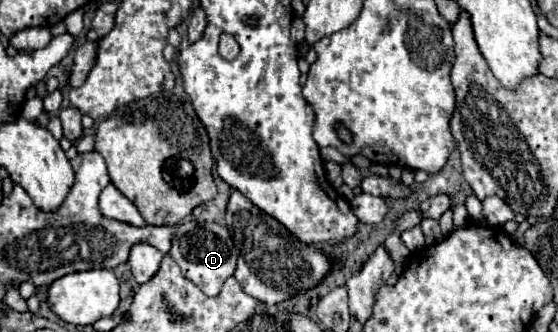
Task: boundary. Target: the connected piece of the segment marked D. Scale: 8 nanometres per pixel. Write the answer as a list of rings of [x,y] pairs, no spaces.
[[[184,221],[176,227],[176,235],[172,239],[170,255],[180,265],[184,277],[188,277],[202,293],[216,297],[228,277],[234,275],[238,249],[232,243],[228,229],[220,223],[200,223],[200,221]]]

